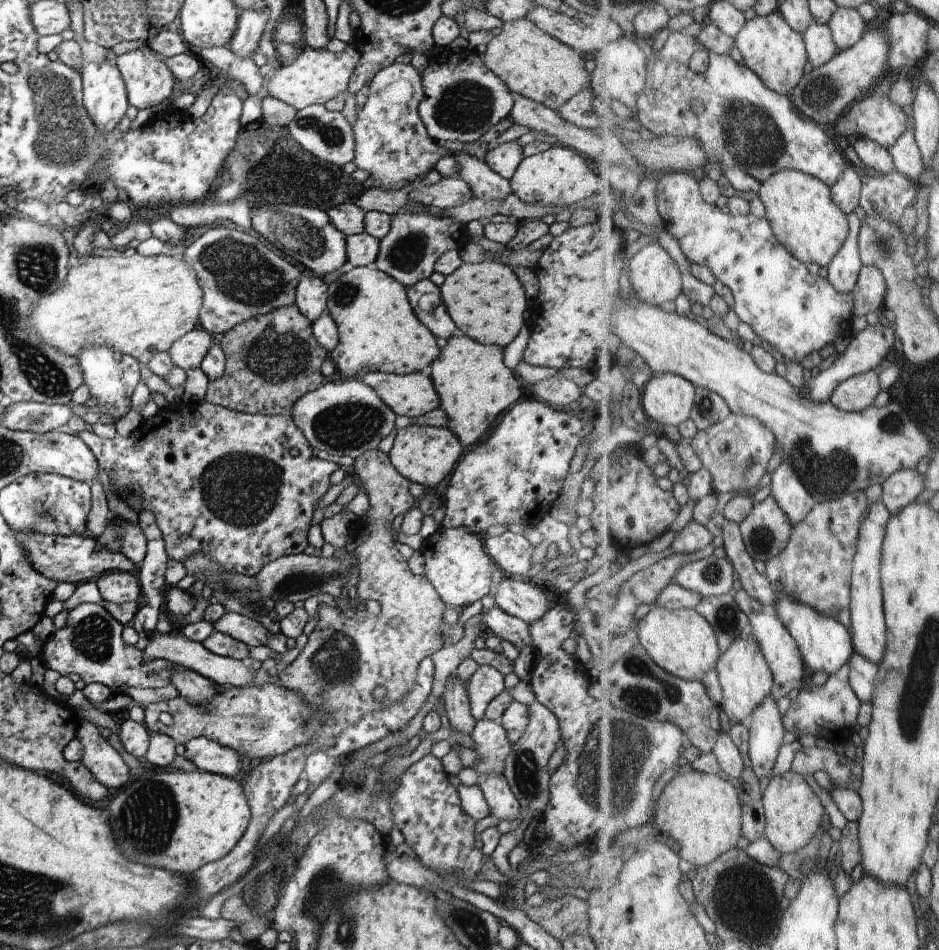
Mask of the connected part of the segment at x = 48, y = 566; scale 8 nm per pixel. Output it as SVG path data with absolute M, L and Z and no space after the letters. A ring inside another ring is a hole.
M31 530L15 531L17 543L21 546L26 560L40 574L57 583L80 584L96 581L106 571L136 573L137 566L122 552L108 550L98 540L88 534L62 536L47 535Z

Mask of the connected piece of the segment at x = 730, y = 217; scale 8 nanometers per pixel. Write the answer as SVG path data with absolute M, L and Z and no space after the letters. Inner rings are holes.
M676 171L669 172L663 176L658 185L658 202L657 206L665 218L666 230L672 233L682 243L684 252L688 255L688 258L692 263L698 263L699 265L709 266L719 276L720 280L724 281L727 285L730 285L737 299L735 310L740 317L740 320L749 323L755 330L755 332L762 338L772 343L775 348L783 355L784 358L788 358L790 361L802 362L810 353L826 348L828 344L834 343L836 338L840 336L839 330L842 330L842 326L845 326L844 320L852 323L852 320L856 318L858 313L861 313L860 303L856 292L846 294L834 286L834 283L827 278L812 274L810 266L807 262L799 259L779 238L774 228L773 222L766 216L756 216L754 213L747 215L735 215L732 212L724 212L720 206L716 203L711 203L702 192L702 181L698 180L694 174L690 171Z

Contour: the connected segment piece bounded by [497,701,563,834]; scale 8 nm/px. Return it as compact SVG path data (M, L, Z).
M535 701L529 708L529 723L523 732L521 739L511 745L511 751L505 758L503 775L506 777L512 792L520 802L520 812L516 818L502 819L497 828L501 834L516 830L522 820L532 814L533 818L542 815L549 804L551 797L551 776L550 770L546 769L550 756L556 748L562 744L560 725L555 714L552 714L543 704Z

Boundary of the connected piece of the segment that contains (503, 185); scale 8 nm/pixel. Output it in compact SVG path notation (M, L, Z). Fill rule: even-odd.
M462 153L455 156L460 164L459 174L475 194L474 198L494 200L507 198L512 193L508 179L496 174L486 163L471 153Z

